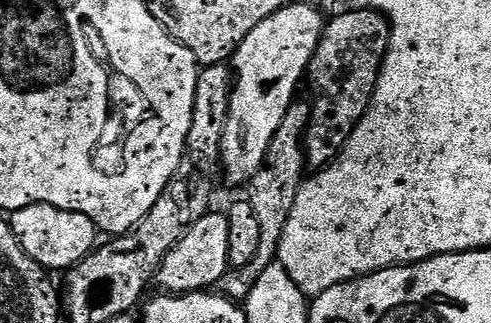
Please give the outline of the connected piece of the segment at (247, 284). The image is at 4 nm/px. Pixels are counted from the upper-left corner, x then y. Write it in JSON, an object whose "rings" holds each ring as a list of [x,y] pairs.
{"rings":[[[295,102],[284,114],[284,122],[280,122],[280,130],[272,138],[268,146],[268,154],[264,154],[264,162],[260,170],[250,180],[248,185],[248,199],[260,225],[260,246],[256,249],[256,258],[248,262],[248,266],[230,268],[224,274],[220,285],[223,296],[229,296],[235,302],[245,301],[248,294],[252,294],[252,286],[256,286],[256,278],[268,270],[278,258],[278,247],[284,226],[288,226],[288,217],[292,214],[292,206],[296,206],[296,194],[304,183],[302,171],[307,171],[306,149],[304,137],[306,127],[310,121],[310,104]]]}

